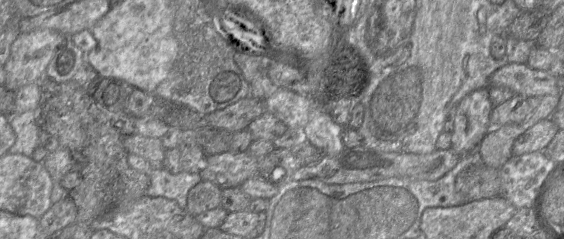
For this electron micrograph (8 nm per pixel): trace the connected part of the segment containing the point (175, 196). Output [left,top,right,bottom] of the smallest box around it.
[146,167,202,209]

